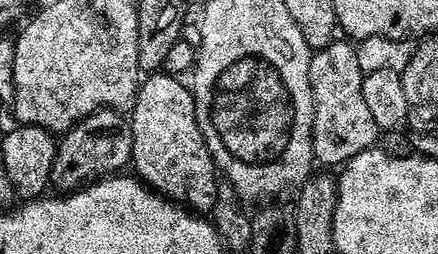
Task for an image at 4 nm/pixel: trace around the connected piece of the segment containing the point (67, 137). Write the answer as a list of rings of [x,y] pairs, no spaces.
[[[110,107],[90,113],[59,136],[52,166],[51,186],[60,193],[71,193],[98,179],[115,176],[132,161],[132,124]]]

